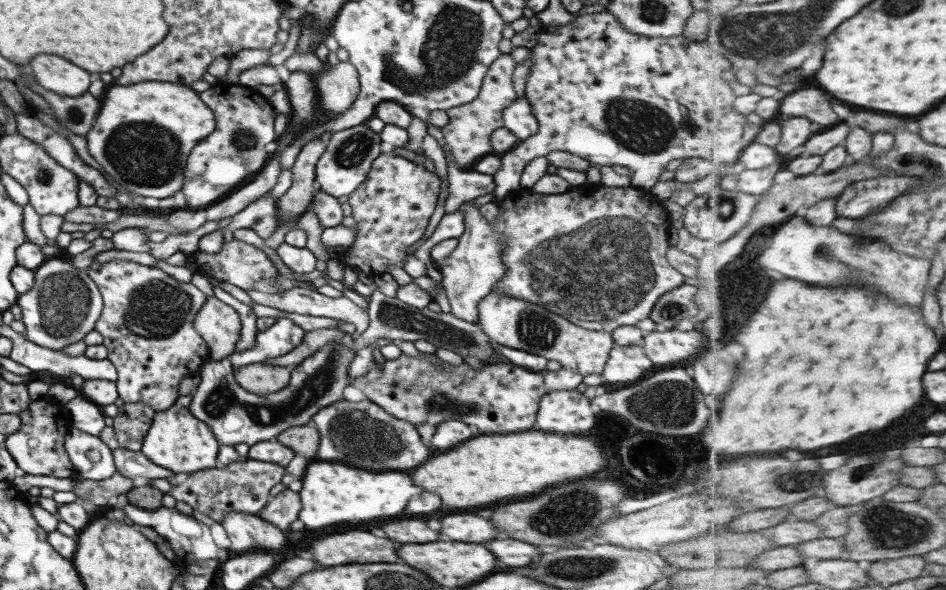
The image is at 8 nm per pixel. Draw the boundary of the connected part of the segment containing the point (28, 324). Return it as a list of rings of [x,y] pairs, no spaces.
[[[49,257],[34,274],[33,287],[17,298],[22,312],[20,331],[29,341],[52,350],[82,341],[95,329],[103,309],[102,295],[86,269],[76,269],[71,262]]]

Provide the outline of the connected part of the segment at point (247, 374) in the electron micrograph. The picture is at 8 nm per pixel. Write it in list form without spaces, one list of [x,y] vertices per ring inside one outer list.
[[[257,362],[246,366],[231,366],[236,382],[254,394],[268,395],[285,389],[291,379],[291,367]]]

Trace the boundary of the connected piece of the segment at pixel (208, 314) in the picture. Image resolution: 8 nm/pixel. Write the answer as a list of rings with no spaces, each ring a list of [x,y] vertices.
[[[207,297],[206,304],[196,313],[193,328],[206,341],[210,360],[224,360],[235,352],[236,343],[240,340],[241,318],[239,312],[221,299]]]

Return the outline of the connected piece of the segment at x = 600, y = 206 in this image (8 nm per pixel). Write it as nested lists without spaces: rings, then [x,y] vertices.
[[[580,185],[572,192],[550,195],[519,188],[501,199],[498,208],[500,214],[490,224],[507,240],[501,252],[507,271],[493,292],[539,304],[582,329],[610,333],[620,326],[635,326],[649,317],[662,294],[687,281],[667,259],[669,214],[658,202],[644,198],[638,188],[624,188],[622,200],[602,190],[590,196]]]

